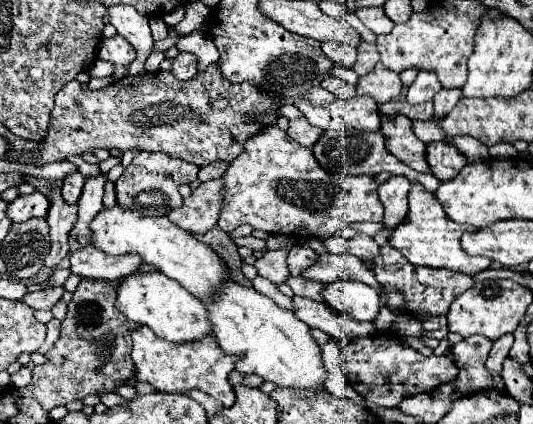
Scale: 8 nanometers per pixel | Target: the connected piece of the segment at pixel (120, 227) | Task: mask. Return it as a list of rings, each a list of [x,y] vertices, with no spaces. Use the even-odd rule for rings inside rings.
[[[119,204],[113,208],[103,208],[91,222],[91,244],[113,256],[139,252],[147,264],[153,264],[157,270],[177,280],[201,302],[213,300],[221,282],[229,280],[223,260],[207,244],[197,242],[189,232],[181,230],[167,216],[139,216],[139,212],[123,210]]]

